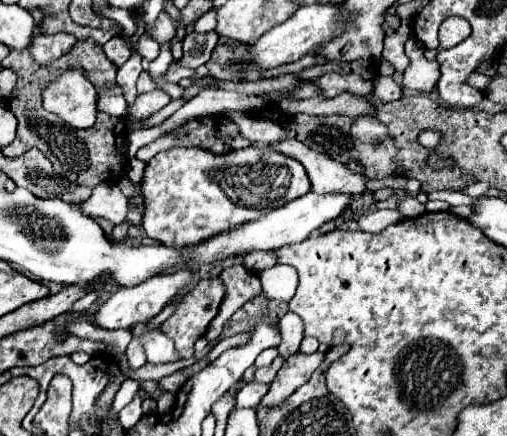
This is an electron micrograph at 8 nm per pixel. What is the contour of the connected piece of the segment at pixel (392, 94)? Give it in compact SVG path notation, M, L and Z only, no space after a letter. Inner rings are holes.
M378 75L374 79L374 91L372 91L374 97L378 99L384 99L384 101L396 101L402 97L402 87L394 83L392 77L382 77Z

